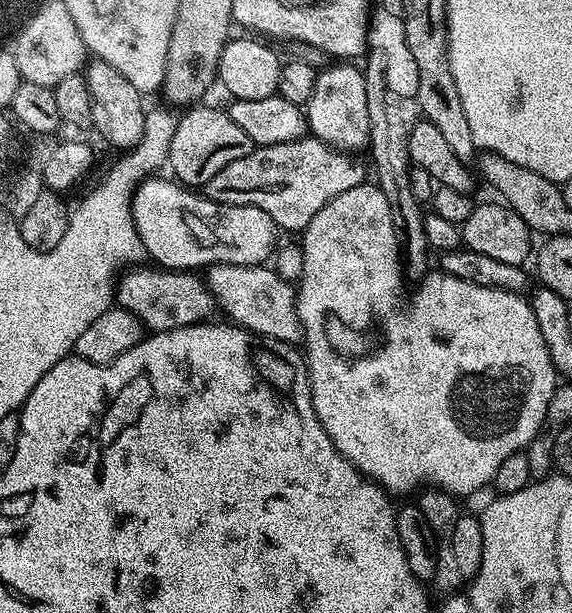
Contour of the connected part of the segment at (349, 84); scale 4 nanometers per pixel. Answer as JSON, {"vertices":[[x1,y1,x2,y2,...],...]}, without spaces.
{"vertices":[[333,62,322,67,315,78,315,90,308,104,304,105,309,132,324,144,350,154,356,153,356,148,364,149,369,142,365,74,353,64,356,63]]}

